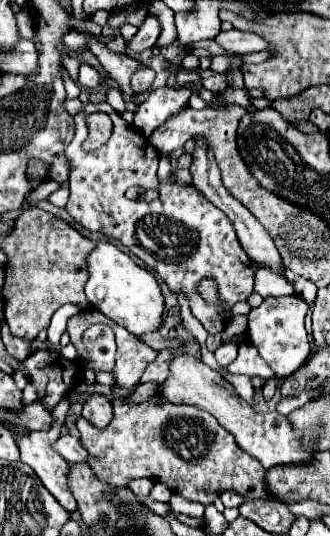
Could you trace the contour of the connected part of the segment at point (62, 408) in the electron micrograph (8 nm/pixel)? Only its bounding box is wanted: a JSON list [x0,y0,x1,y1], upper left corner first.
[16,398,78,512]

